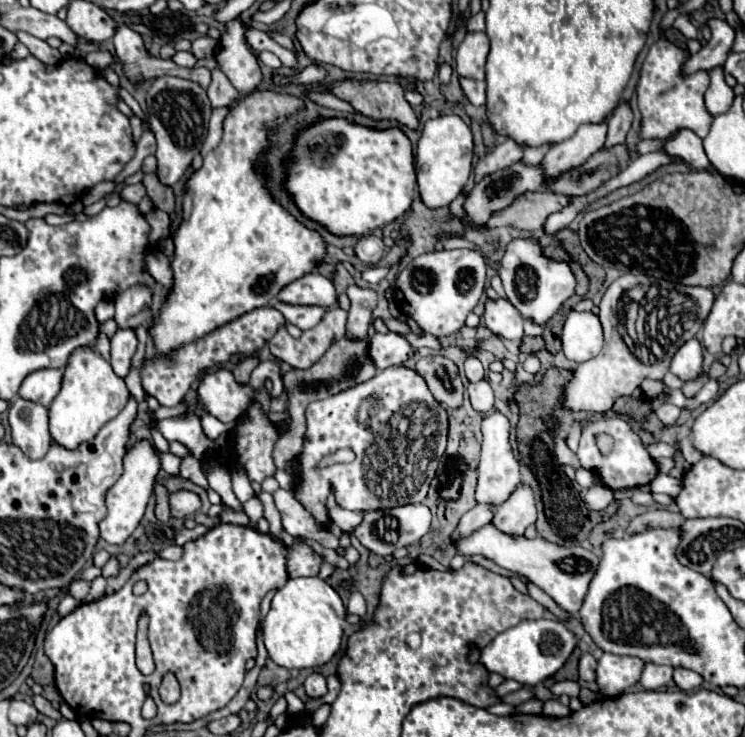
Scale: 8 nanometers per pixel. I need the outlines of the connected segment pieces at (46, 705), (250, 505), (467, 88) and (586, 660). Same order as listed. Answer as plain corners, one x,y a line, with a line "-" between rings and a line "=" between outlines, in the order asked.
35,695
33,697
33,705
37,711
41,711
43,715
51,717
51,719
61,719
61,713
57,709
53,709
53,705
43,697
43,695
=
249,499
249,501
245,501
243,503
243,509
245,509
245,513
247,513
247,517
249,517
249,527
257,527
257,521
263,517
263,503
259,501
259,499
=
461,79
463,93
469,103
473,105
483,105
487,101
487,83
485,81
475,81
475,79
=
583,653
579,659
579,677
583,681
595,681
595,669
597,669
597,659
591,653

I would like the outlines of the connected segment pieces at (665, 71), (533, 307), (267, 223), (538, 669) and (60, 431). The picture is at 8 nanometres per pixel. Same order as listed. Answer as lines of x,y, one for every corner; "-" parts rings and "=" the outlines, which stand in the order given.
659,39
649,47
649,53
641,67
641,79
637,85
637,105
643,115
643,139
661,139
681,127
691,129
701,139
709,133
713,117
707,113
703,103
703,93
709,87
709,75
707,71
697,71
695,75
683,77
679,67
685,61
685,57
687,51
675,47
665,39
=
517,237
505,247
499,277
503,281
507,299
519,309
523,317
533,317
537,323
549,321
561,309
561,305
571,295
575,295
577,285
569,263
547,257
537,237
=
257,91
241,103
235,103
223,123
221,143
205,155
201,169
193,171
185,181
181,203
183,215
173,237
173,285
167,289
165,301
149,327
149,335
159,357
171,355
175,349
205,337
207,333
219,329
219,325
227,325
227,321
235,321
235,317
241,317
251,309
267,307
285,285
323,263
325,245
319,233
299,225
281,205
277,205
265,191
259,175
253,171
253,159
267,147
263,123
275,123
299,107
299,97
289,97
275,91
=
537,619
537,621
521,621
519,625
499,633
489,645
481,651
481,665
489,673
499,673
505,679
515,679
521,685
537,685
547,677
555,675
559,667
567,661
571,651
575,649
577,639
557,619
=
91,345
77,347
67,361
61,391
49,405
49,429
53,441
67,449
75,449
77,445
93,439
107,421
123,411
123,405
127,405
129,397
131,393
125,381
115,377
109,361
93,351

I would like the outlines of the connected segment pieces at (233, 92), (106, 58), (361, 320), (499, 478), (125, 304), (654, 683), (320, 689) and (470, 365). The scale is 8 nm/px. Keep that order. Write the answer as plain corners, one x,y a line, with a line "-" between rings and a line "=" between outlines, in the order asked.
218,67
213,69
213,81
211,81
207,93
209,93
209,99
211,99
213,107
231,105
238,96
237,90
=
98,50
98,51
89,53
85,58
85,61
91,67
100,70
110,66
114,62
114,59
110,54
110,52
105,50
=
351,285
347,287
347,297
351,299
351,309
345,337
351,337
351,341
365,341
369,337
369,325
377,305
377,293
=
501,413
487,415
483,419
481,431
483,431
483,451
481,451
481,461
479,461
479,479
477,479
475,499
477,499
477,503
499,507
519,487
519,483
521,483
519,469
521,467
513,455
511,445
509,445
509,421
507,421
507,417
503,417
=
133,285
115,297
115,321
119,327
139,327
151,315
153,289
149,285
=
645,663
643,673
641,673
641,685
649,691
655,691
663,685
667,685
673,677
673,669
667,665
657,665
657,663
=
319,673
309,675
307,681
305,681
305,691
307,691
309,697
321,697
321,695
325,695
325,693
327,693
327,682
325,677
319,675
=
467,357
467,361
465,361
465,375
467,375
467,379
471,383
485,379
485,369
483,369
483,365
481,365
481,361
477,357

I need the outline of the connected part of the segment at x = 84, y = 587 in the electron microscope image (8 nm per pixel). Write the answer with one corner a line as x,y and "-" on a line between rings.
75,579
69,585
69,593
73,595
77,601
81,602
89,593
91,588
91,582
82,580
82,579

